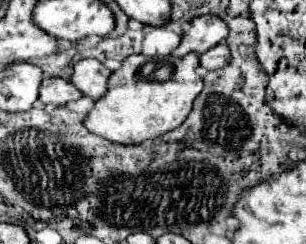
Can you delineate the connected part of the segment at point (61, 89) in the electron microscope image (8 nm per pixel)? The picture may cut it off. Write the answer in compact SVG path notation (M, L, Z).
M46 76L40 84L40 102L42 104L68 104L68 102L76 102L82 96L82 92L76 90L76 86L70 86L68 80L64 78L52 78Z

